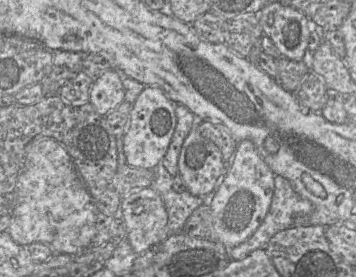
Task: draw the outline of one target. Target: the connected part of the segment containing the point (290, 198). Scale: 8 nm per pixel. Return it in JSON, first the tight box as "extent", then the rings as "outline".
{"extent":[228,175,314,260],"outline":[[[275,175],[274,194],[264,220],[248,239],[228,250],[230,260],[241,260],[256,249],[265,249],[277,232],[294,226],[296,217],[307,216],[314,208],[295,192],[288,179]]]}

